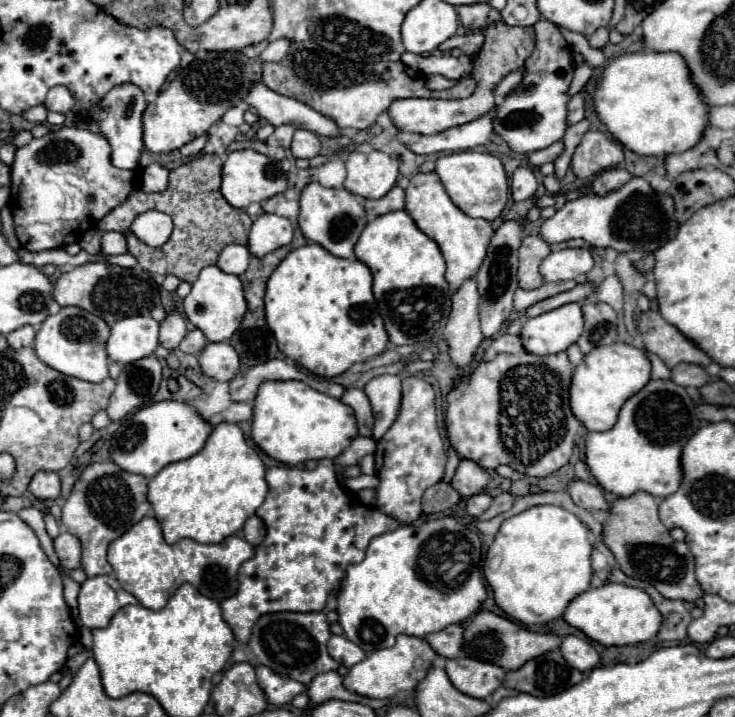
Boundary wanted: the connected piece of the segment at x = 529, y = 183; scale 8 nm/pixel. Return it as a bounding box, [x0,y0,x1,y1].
[510,166,538,202]

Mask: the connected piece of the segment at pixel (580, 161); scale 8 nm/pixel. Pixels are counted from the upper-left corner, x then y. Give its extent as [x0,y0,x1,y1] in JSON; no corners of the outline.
[570,132,624,178]

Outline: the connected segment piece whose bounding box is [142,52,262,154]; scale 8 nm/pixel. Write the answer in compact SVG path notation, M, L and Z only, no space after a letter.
M208 52L204 60L194 60L150 102L142 114L144 146L150 152L172 152L206 134L234 104L242 102L246 90L262 78L262 66L242 52Z

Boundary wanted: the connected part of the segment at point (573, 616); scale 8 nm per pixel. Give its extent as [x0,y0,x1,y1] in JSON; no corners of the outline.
[562,584,662,646]

